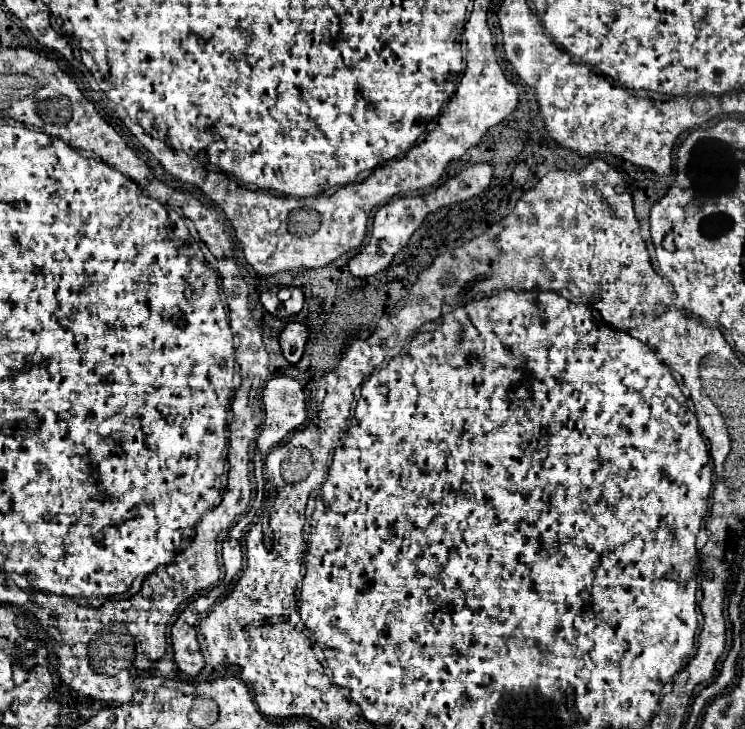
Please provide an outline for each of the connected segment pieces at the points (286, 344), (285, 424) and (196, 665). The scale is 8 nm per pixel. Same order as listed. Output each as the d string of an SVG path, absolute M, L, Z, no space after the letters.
M288 323L284 327L284 331L280 333L280 345L288 363L300 361L308 337L310 337L310 329L304 323Z
M288 375L270 379L262 393L266 421L256 441L256 451L268 455L290 431L306 421L306 393L302 385Z
M186 607L176 623L172 625L172 647L174 647L174 659L186 675L198 675L204 667L204 657L200 653L200 645L196 639L196 621L198 611L194 607Z

